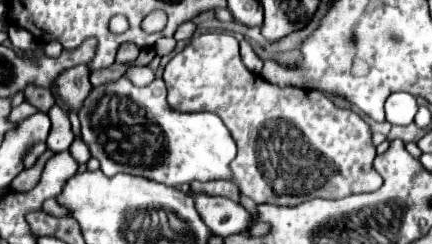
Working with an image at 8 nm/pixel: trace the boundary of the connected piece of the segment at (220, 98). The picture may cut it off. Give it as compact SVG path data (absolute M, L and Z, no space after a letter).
M206 33L206 35L200 35L200 37L192 37L192 41L180 53L176 53L170 59L170 63L166 65L166 69L164 69L164 83L166 83L166 89L168 89L168 103L172 105L172 109L176 109L176 111L212 111L212 113L216 113L222 119L222 123L228 127L232 139L238 145L238 153L234 157L234 161L230 163L230 171L234 173L234 181L236 181L240 193L250 197L256 203L272 203L272 205L290 205L292 207L292 205L310 201L314 197L342 199L342 197L348 197L348 195L354 195L354 193L374 191L374 189L378 189L382 185L382 177L378 175L378 171L372 165L372 161L376 157L376 147L372 145L370 125L356 111L336 107L330 97L326 97L324 93L320 93L316 89L314 91L306 91L306 89L278 89L276 85L270 85L268 81L264 81L258 73L250 73L246 69L246 65L242 63L242 59L240 59L238 41L234 39L234 35L228 35L228 33Z

